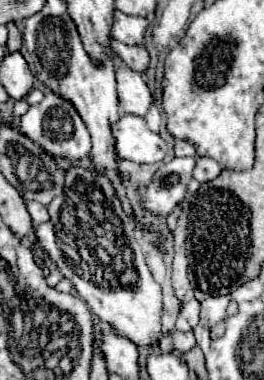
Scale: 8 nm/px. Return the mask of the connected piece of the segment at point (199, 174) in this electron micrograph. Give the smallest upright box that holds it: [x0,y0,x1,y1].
[193,157,223,183]

